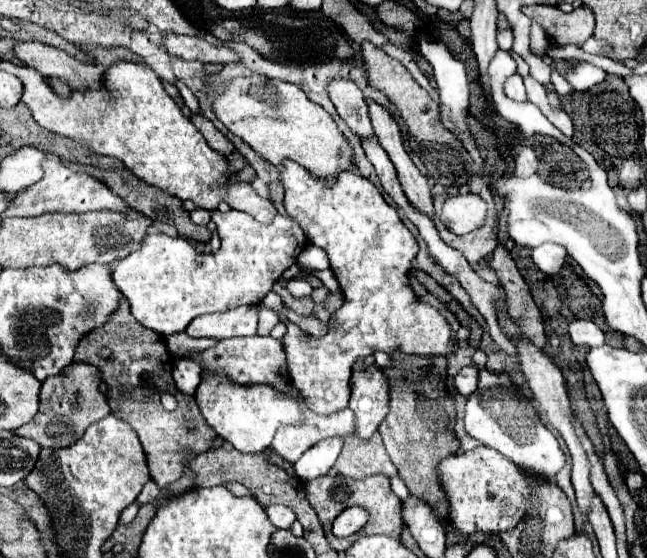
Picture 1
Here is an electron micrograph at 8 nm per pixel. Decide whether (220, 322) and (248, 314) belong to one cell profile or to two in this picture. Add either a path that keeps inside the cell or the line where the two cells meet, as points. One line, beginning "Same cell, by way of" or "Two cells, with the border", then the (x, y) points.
Same cell, by way of (228, 321)

